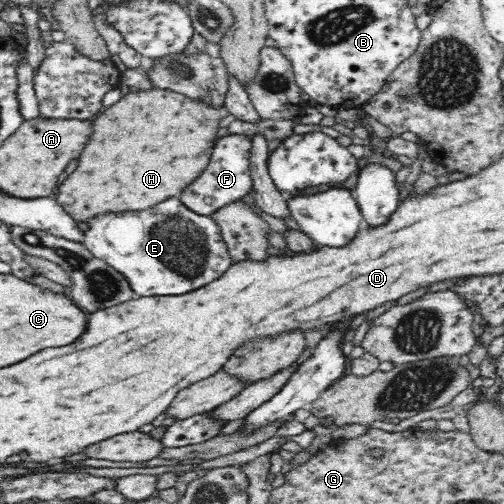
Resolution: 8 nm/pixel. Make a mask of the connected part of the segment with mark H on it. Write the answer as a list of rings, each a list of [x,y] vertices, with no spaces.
[[[157,86],[152,90],[126,93],[119,101],[106,107],[100,116],[96,116],[78,168],[60,184],[58,198],[55,199],[74,220],[88,223],[100,215],[146,210],[167,198],[178,197],[206,168],[217,139],[218,124],[228,114],[225,106],[214,108]]]

